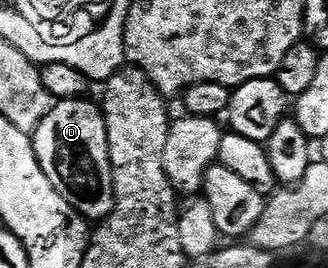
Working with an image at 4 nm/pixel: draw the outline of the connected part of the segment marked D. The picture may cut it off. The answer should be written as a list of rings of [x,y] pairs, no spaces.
[[[84,97],[57,100],[44,116],[44,122],[31,134],[36,153],[46,179],[63,197],[71,199],[81,217],[96,223],[112,213],[116,204],[116,184],[112,178],[112,160],[108,150],[108,128],[99,104]]]

